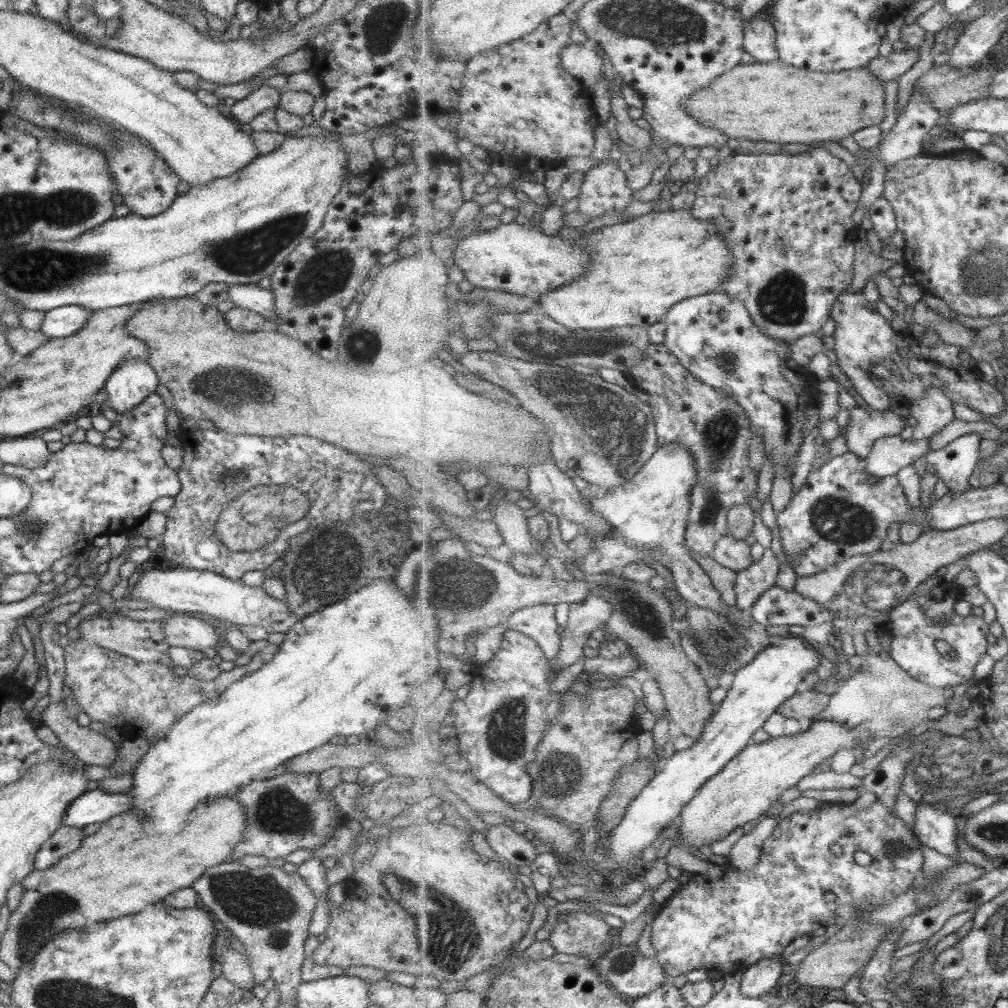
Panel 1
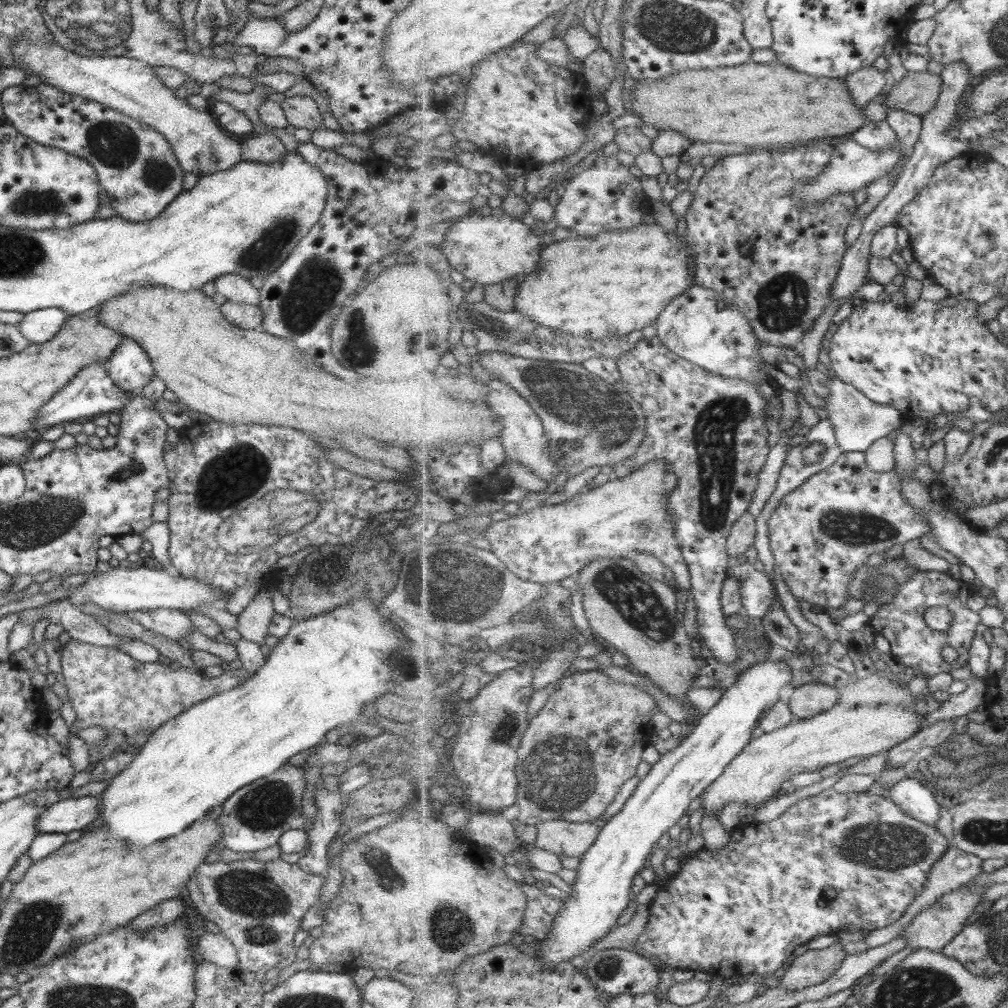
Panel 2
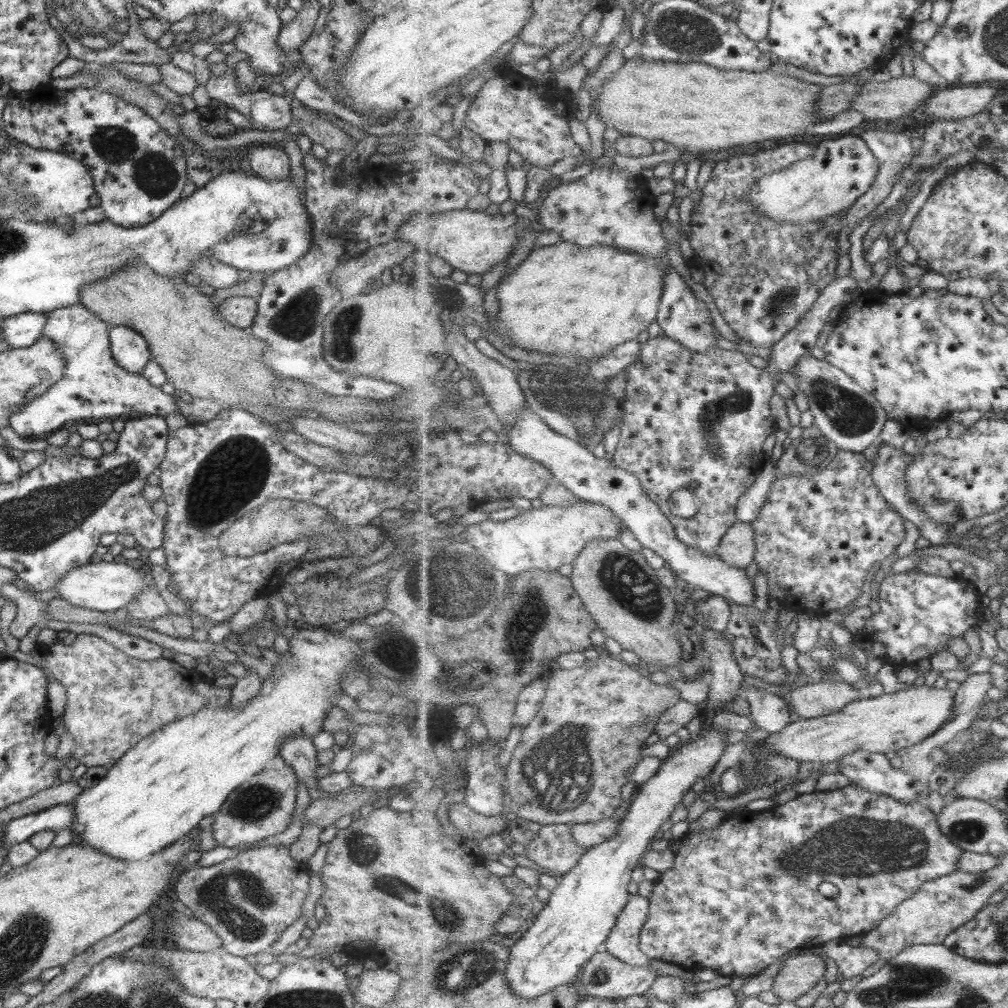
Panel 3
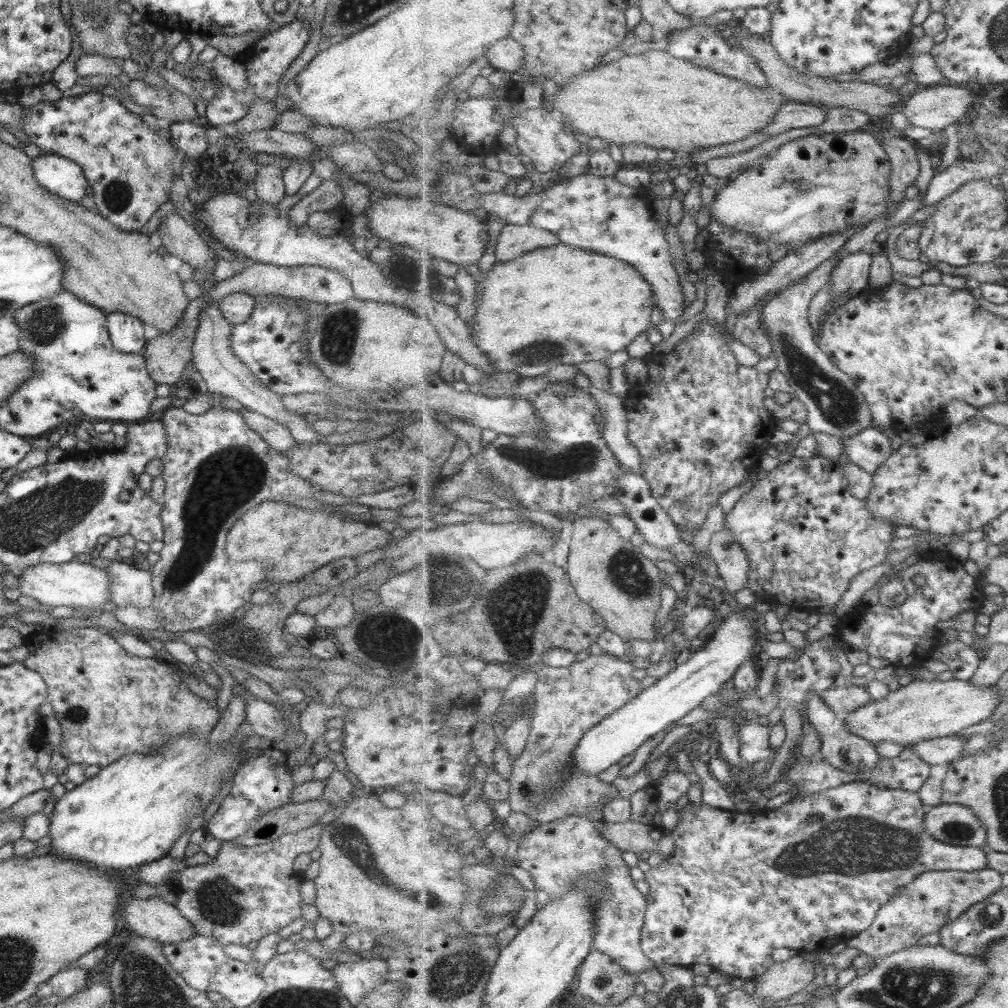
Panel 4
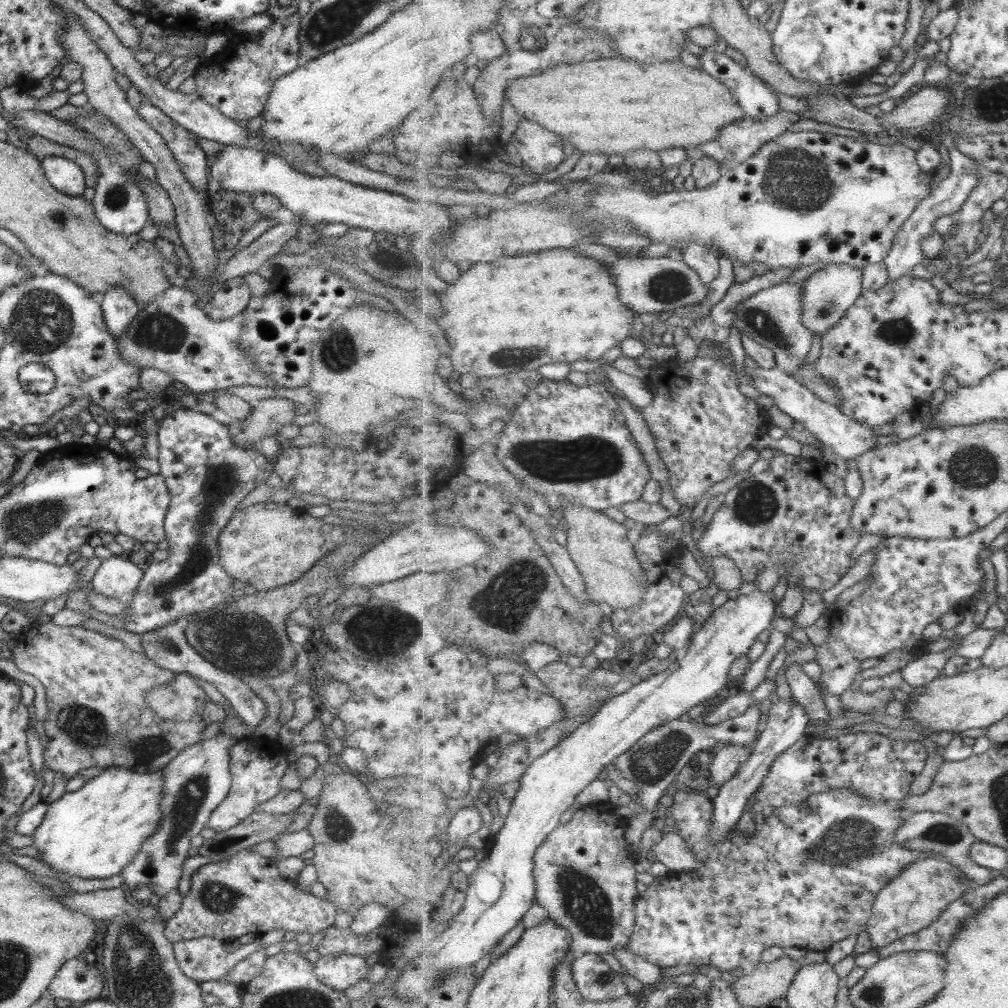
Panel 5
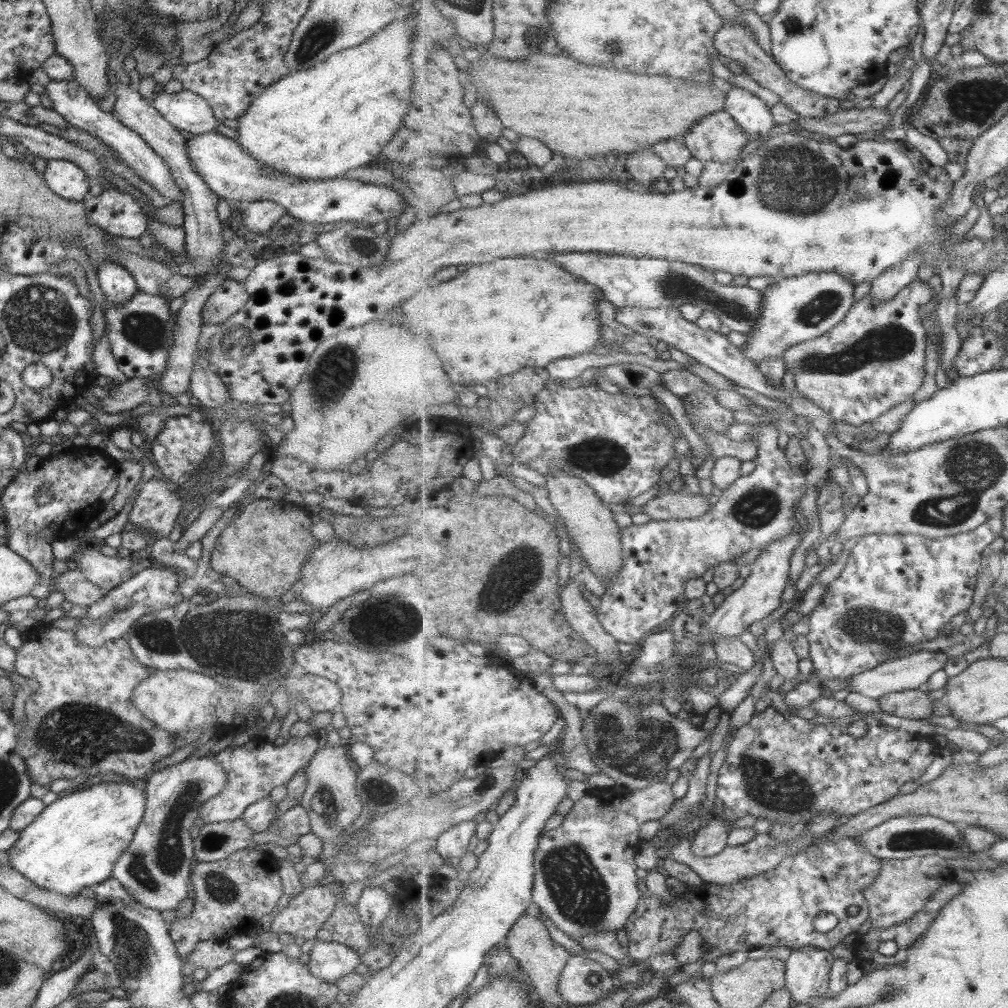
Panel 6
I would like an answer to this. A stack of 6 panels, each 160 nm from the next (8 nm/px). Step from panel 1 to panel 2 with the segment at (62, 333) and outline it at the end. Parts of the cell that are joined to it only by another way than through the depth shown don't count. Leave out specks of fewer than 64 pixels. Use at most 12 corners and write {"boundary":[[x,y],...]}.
{"boundary":[[57,308],[23,315],[16,329],[30,344],[52,340],[68,318]]}

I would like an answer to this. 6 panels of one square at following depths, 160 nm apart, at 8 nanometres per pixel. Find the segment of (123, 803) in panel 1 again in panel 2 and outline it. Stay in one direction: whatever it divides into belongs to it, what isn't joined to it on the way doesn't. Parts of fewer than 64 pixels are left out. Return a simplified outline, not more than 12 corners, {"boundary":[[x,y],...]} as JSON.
{"boundary":[[97,797],[64,798],[35,820],[41,834],[86,830]]}

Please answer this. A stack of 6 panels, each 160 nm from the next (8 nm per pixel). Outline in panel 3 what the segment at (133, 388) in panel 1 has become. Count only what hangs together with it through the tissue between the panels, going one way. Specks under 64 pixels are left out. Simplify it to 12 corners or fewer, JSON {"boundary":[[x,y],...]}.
{"boundary":[[125,326],[109,328],[113,361],[140,374],[151,360],[145,340]]}

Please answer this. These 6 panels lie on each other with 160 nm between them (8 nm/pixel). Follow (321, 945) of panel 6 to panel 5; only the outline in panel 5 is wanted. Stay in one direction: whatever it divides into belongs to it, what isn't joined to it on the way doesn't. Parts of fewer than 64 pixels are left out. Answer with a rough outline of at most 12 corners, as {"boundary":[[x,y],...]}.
{"boundary":[[319,956],[317,980],[338,992],[364,980],[364,957]]}

